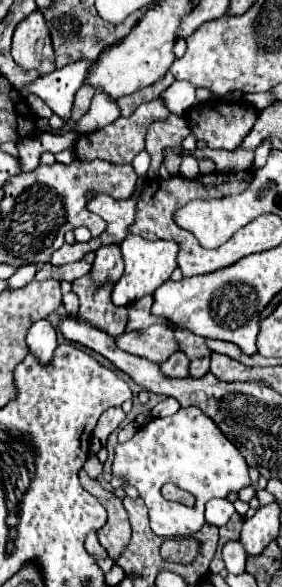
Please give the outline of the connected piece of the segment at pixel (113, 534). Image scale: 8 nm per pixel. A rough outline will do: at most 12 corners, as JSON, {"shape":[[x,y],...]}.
{"shape":[[81,477],[81,485],[95,495],[109,513],[97,531],[109,557],[117,561],[131,539],[127,511],[121,499],[97,481]]}

